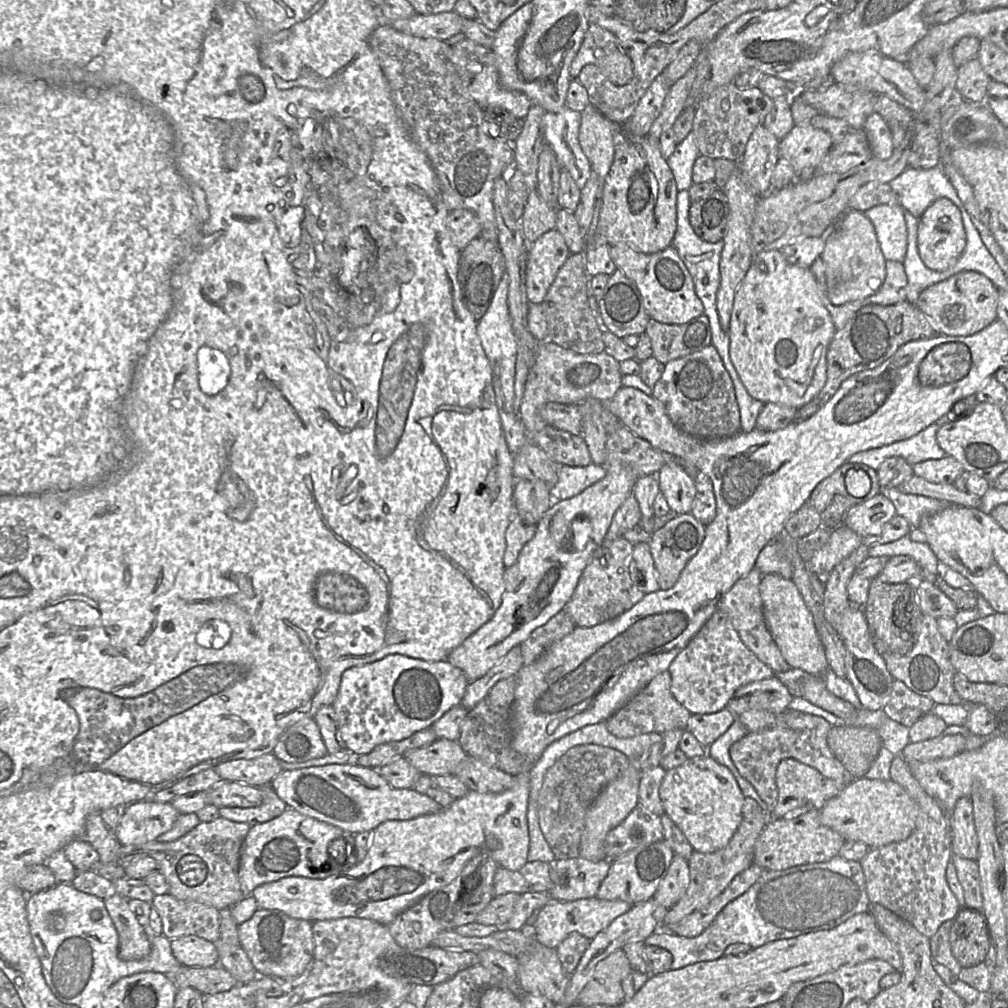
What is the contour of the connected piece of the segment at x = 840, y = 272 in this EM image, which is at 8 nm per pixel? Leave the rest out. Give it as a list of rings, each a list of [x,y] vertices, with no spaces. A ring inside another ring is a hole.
[[[847,210],[832,224],[824,240],[821,259],[825,266],[827,297],[833,305],[864,299],[878,291],[885,279],[886,260],[873,224],[863,212]]]

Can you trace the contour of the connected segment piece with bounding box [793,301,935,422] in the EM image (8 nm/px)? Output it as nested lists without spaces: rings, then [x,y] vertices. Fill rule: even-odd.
[[[906,301],[894,305],[868,304],[861,307],[835,334],[827,349],[827,377],[822,390],[806,405],[796,410],[793,422],[804,421],[818,412],[849,376],[877,367],[903,344],[935,335],[927,318]]]

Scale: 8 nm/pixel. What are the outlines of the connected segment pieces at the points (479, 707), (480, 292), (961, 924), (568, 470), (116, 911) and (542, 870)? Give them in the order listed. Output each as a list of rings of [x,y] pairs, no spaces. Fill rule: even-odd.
[[[516,676],[498,681],[472,710],[468,710],[457,740],[468,756],[513,776],[530,771],[535,764],[512,746],[512,714],[516,683]]]
[[[478,236],[461,251],[458,270],[462,301],[478,322],[489,308],[500,280],[505,274],[505,260],[498,244]]]
[[[962,907],[952,919],[949,942],[962,968],[983,962],[991,946],[990,930],[982,910]]]
[[[593,463],[584,466],[556,465],[558,482],[550,489],[553,501],[572,498],[603,479],[606,466]]]
[[[116,893],[103,901],[117,931],[118,957],[123,961],[145,958],[151,951],[150,933],[131,912],[128,900]]]
[[[541,861],[527,862],[516,871],[497,869],[493,879],[493,898],[507,893],[522,895],[549,892],[551,887],[551,864]]]

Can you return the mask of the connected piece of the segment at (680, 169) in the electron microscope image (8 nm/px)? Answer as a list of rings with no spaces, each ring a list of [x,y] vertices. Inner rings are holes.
[[[693,130],[676,144],[671,156],[666,160],[674,177],[678,191],[687,191],[692,185],[692,170],[700,156]]]

